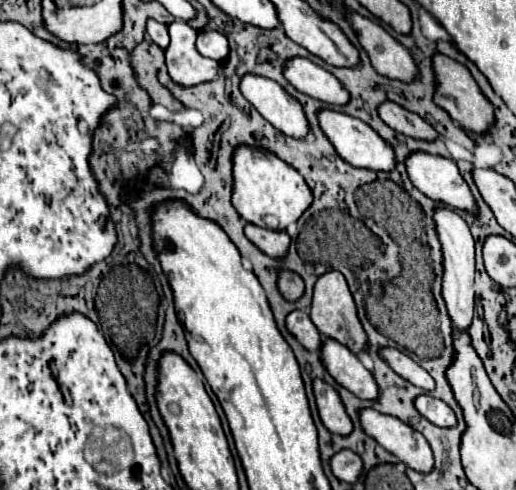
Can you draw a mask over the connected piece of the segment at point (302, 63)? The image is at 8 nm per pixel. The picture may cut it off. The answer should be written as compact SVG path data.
M287 58L287 62L283 62L283 76L293 88L321 102L349 102L349 92L341 86L341 82L331 72L327 72L325 68L317 66L307 58Z

